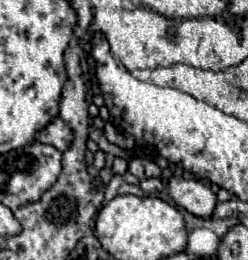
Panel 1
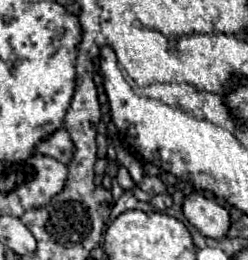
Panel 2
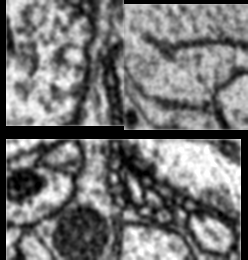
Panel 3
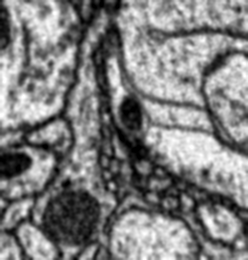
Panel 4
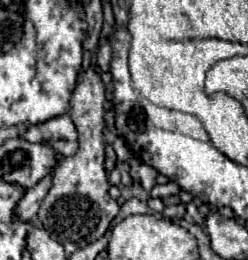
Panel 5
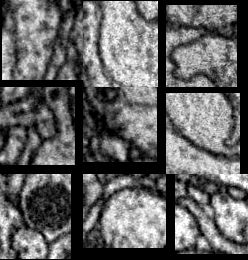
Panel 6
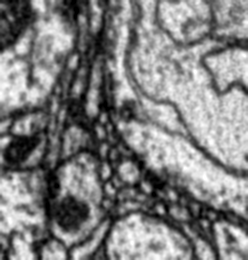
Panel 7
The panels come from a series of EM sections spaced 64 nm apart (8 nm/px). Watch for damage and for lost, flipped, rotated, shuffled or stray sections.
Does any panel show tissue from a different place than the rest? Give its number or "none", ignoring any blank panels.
none

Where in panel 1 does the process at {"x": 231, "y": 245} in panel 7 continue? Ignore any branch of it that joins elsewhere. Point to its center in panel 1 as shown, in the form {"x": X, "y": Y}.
{"x": 199, "y": 200}

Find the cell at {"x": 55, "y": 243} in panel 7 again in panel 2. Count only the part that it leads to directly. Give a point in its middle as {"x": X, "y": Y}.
{"x": 18, "y": 239}

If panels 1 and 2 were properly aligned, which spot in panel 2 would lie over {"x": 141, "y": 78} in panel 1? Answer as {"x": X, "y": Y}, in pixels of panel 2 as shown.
{"x": 150, "y": 93}

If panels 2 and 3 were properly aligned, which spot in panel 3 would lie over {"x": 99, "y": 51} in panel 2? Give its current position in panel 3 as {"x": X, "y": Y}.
{"x": 113, "y": 51}

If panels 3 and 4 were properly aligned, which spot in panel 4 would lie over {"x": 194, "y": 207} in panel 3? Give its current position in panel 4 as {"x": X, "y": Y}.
{"x": 197, "y": 192}

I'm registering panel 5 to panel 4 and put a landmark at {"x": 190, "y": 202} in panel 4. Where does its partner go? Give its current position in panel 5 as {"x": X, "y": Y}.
{"x": 191, "y": 209}

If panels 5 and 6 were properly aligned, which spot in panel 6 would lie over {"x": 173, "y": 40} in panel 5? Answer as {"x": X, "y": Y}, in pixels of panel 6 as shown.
{"x": 140, "y": 24}

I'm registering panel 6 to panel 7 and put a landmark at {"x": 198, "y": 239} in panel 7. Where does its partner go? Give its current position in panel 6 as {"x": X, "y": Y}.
{"x": 203, "y": 217}

